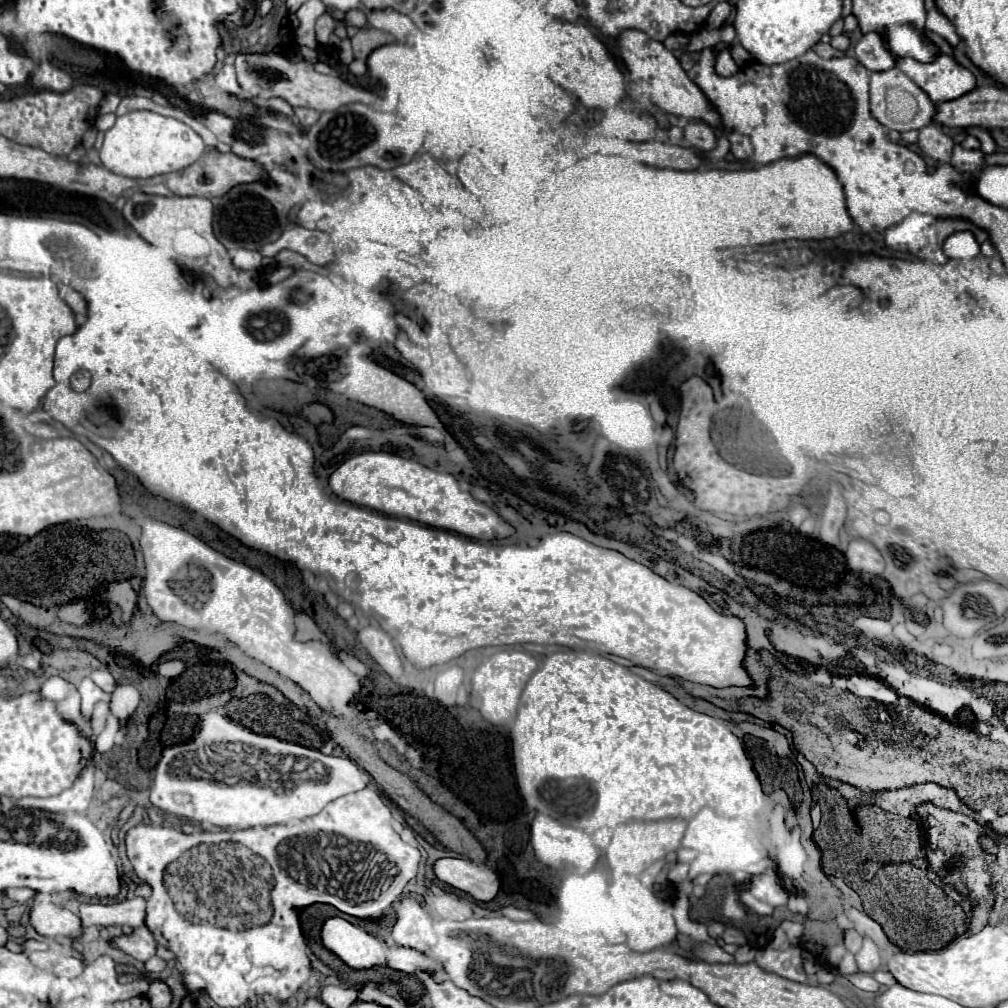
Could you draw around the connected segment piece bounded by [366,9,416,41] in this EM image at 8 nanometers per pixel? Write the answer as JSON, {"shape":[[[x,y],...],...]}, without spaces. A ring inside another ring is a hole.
{"shape":[[[392,9],[366,11],[366,15],[368,15],[368,25],[370,25],[370,27],[388,31],[388,33],[392,33],[398,41],[404,41],[406,35],[416,27],[410,17],[406,17],[406,15],[402,15],[402,13],[396,13],[396,11],[392,11]]]}

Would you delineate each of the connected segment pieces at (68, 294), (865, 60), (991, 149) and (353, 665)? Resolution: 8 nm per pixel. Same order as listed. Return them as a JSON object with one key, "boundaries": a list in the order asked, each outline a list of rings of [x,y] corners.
{"boundaries":[[[[60,285],[60,297],[68,303],[68,307],[74,311],[74,315],[76,317],[86,317],[86,313],[88,313],[88,309],[86,309],[86,299],[78,293],[78,291],[74,291],[72,287],[68,287],[68,285]]],[[[866,33],[856,43],[856,59],[870,71],[886,71],[894,67],[894,55],[884,47],[878,33]]],[[[970,127],[967,132],[974,135],[980,141],[980,150],[985,155],[996,152],[996,143],[988,131],[978,127]]],[[[338,651],[338,659],[340,659],[354,675],[358,675],[360,679],[366,679],[366,677],[370,675],[370,669],[368,669],[360,659],[356,659],[352,653],[348,653],[348,651]]]]}

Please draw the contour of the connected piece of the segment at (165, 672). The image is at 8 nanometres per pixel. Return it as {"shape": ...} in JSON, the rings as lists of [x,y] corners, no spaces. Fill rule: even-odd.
{"shape":[[[160,659],[158,661],[158,673],[166,679],[176,679],[178,675],[182,675],[186,669],[186,661],[184,659]]]}

